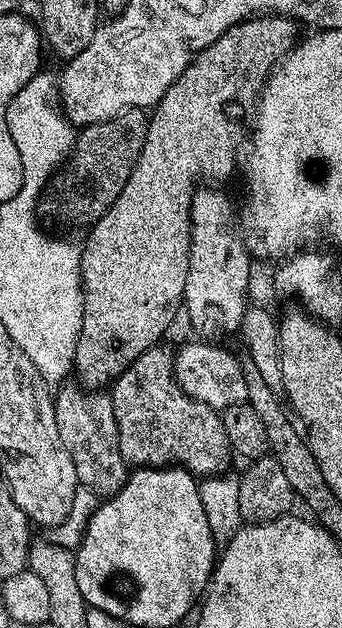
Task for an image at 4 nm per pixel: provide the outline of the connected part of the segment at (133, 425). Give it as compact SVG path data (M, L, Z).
M163 344L147 349L110 386L122 459L136 469L183 467L197 478L217 476L234 461L224 418L194 399L176 381L174 353Z

